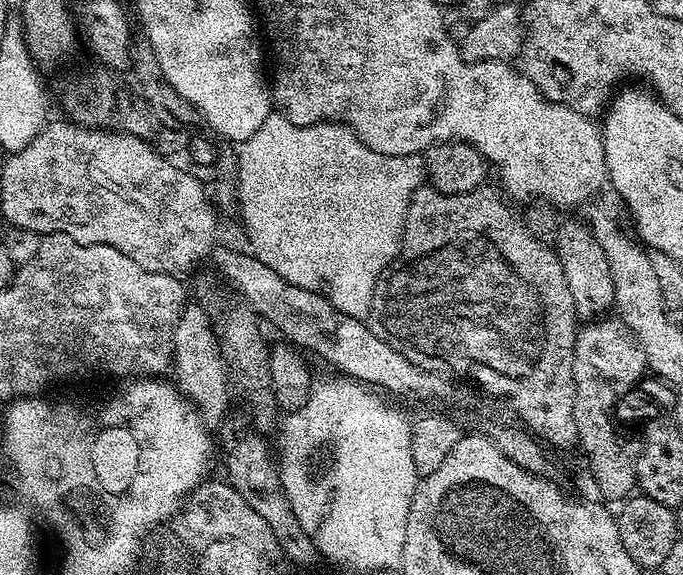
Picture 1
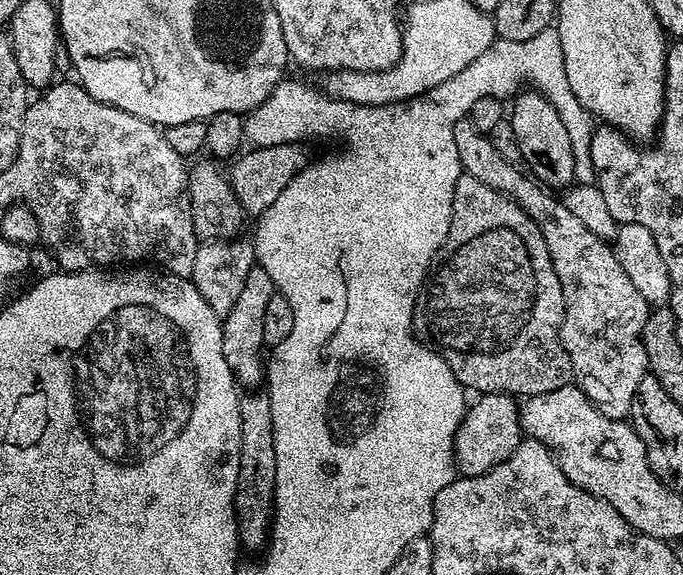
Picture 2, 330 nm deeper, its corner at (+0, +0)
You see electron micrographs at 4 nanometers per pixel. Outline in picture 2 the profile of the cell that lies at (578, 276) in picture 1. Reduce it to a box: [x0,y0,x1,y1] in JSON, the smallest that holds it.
[510,90,576,188]

